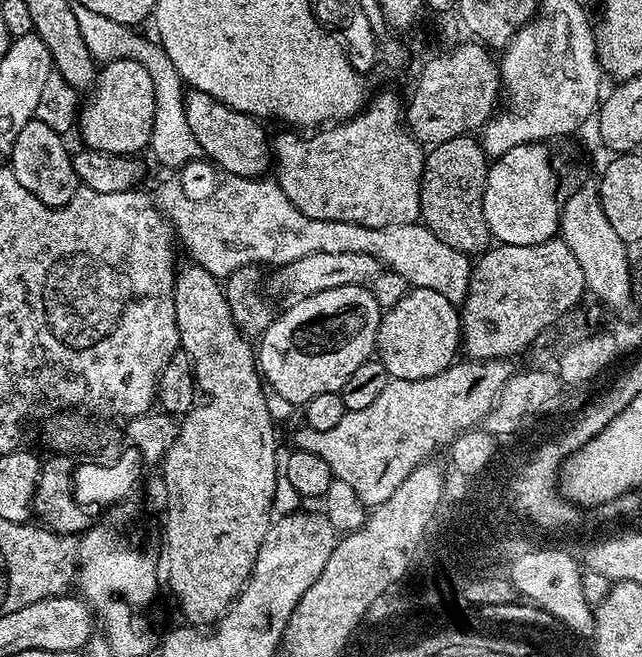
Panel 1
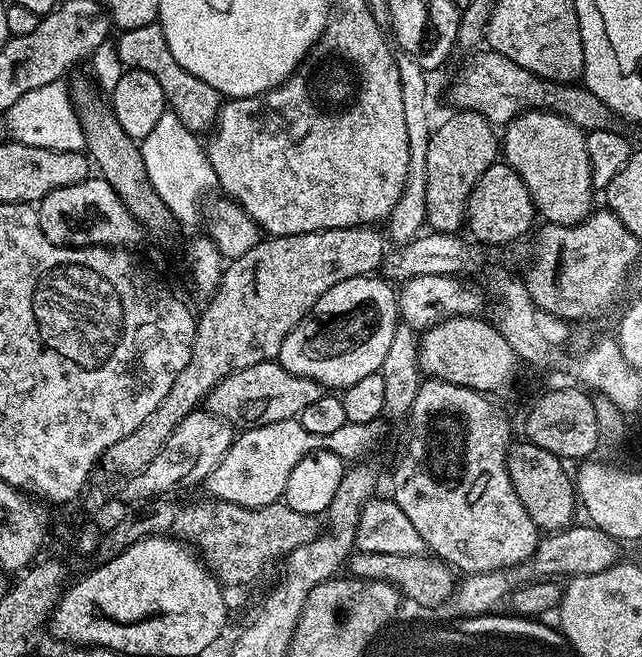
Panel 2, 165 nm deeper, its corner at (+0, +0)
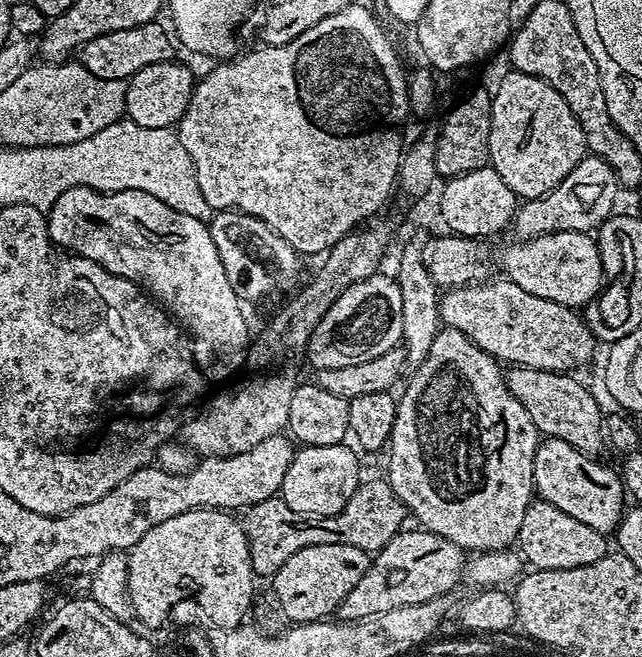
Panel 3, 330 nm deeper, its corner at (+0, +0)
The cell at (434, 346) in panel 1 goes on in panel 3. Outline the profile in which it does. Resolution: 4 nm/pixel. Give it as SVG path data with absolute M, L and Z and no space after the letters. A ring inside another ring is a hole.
M512 366L507 369L506 379L508 388L526 406L526 414L530 414L530 422L540 431L541 437L554 440L565 440L570 442L579 452L589 454L599 453L599 448L606 444L606 416L600 413L600 404L596 401L596 396L584 384L579 384L575 380L575 375L566 372L547 372L537 368L521 368Z

